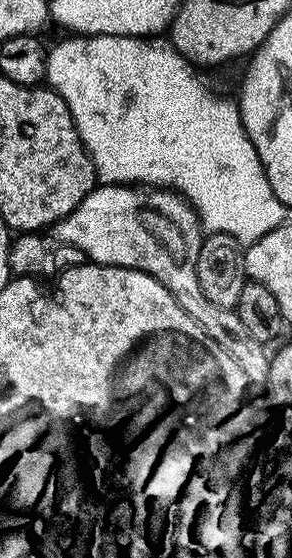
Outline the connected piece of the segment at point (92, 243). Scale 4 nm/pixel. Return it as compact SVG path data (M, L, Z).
M99 184L87 195L63 221L55 221L52 226L54 241L69 245L71 250L83 253L95 265L123 265L129 269L139 269L151 273L163 287L171 293L200 323L202 330L215 341L232 360L252 387L269 386L270 358L267 346L248 335L248 327L240 323L233 309L216 307L204 299L200 283L196 279L196 259L204 230L198 214L190 208L189 202L173 190L139 189L129 185Z

